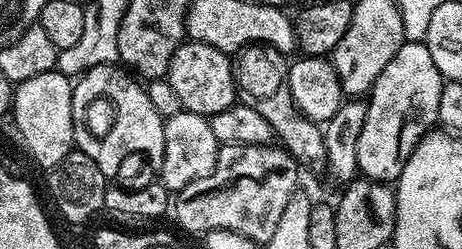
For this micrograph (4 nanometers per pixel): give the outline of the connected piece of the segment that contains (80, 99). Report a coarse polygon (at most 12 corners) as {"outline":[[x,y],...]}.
{"outline":[[120,65],[73,82],[76,149],[160,164],[165,119]]}

